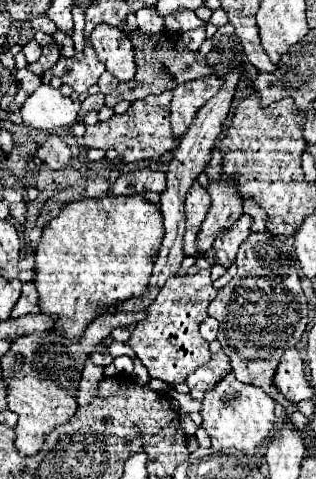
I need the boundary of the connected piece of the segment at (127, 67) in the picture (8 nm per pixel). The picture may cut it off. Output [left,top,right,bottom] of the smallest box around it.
[90,24,134,82]

